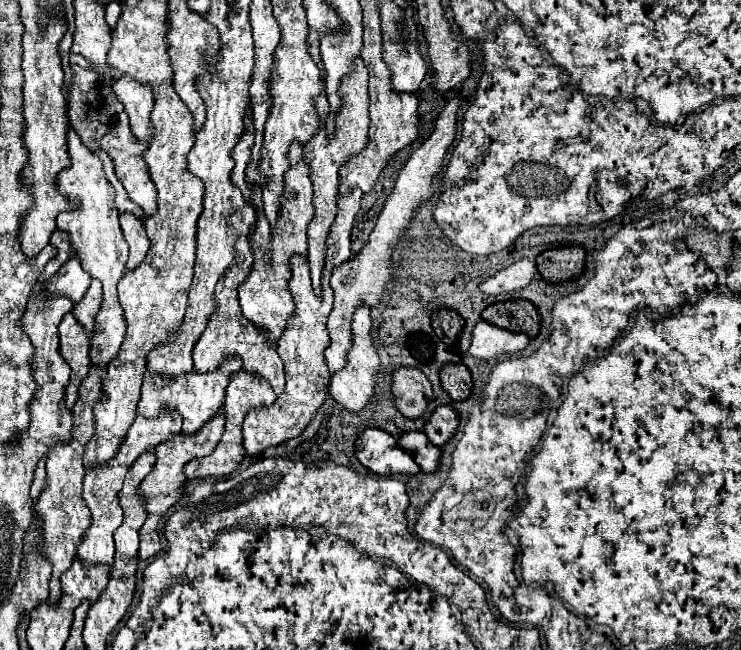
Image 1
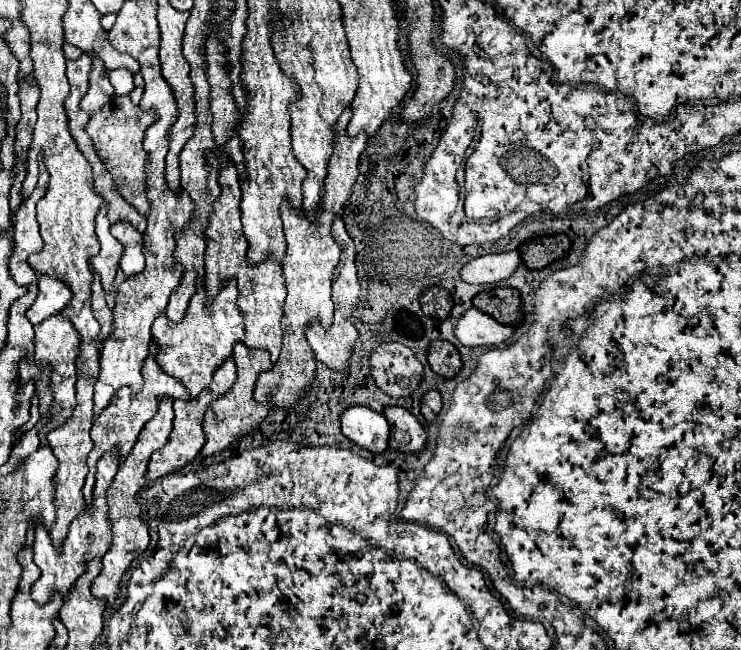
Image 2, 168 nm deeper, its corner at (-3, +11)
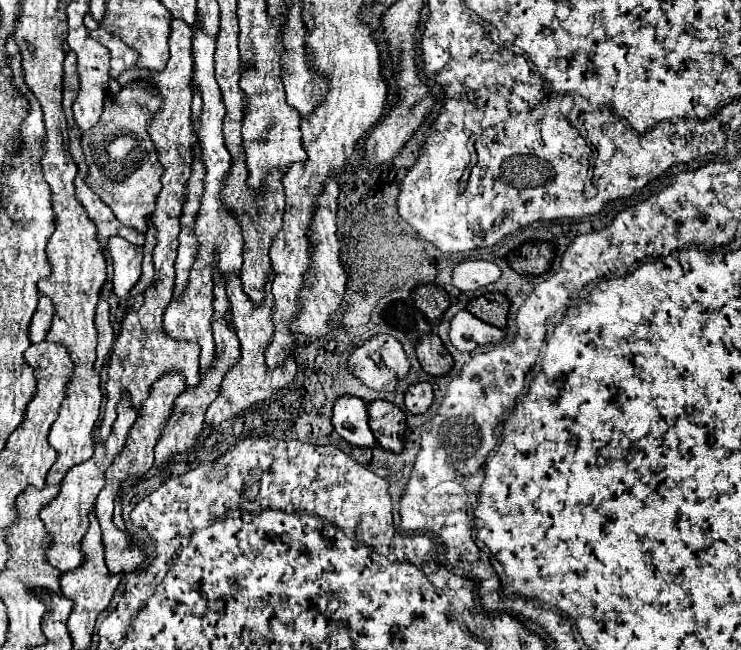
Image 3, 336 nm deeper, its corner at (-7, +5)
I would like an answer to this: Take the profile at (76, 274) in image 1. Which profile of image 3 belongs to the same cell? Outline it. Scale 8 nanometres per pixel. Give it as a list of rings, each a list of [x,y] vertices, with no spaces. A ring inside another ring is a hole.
[[[39,298],[39,304],[37,304],[37,310],[29,322],[29,340],[31,344],[37,344],[37,342],[43,342],[45,340],[45,334],[51,326],[51,318],[53,318],[53,306],[51,302],[47,302],[47,298]]]

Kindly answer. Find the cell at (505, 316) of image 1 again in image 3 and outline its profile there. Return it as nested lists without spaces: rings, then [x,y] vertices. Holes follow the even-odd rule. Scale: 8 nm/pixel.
[[[489,292],[489,294],[473,298],[467,304],[467,312],[471,312],[477,318],[483,318],[483,322],[489,322],[497,328],[505,328],[507,312],[509,312],[509,298],[499,292]]]

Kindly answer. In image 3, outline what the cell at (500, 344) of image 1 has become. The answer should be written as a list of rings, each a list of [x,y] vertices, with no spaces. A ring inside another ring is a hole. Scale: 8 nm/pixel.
[[[467,310],[457,312],[449,328],[449,340],[461,352],[473,352],[477,346],[503,340],[503,336],[503,330],[475,318]]]

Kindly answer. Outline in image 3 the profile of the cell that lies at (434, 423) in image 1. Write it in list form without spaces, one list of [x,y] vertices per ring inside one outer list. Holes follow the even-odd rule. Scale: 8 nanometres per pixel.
[[[417,382],[405,392],[405,406],[411,414],[423,414],[433,402],[433,388],[427,382]]]

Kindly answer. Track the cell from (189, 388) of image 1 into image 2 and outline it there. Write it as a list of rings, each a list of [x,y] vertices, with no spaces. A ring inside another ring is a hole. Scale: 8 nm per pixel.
[[[229,280],[227,286],[215,296],[215,300],[205,298],[205,284],[199,284],[199,296],[191,300],[191,312],[183,324],[167,324],[167,316],[159,316],[151,328],[151,340],[157,344],[155,362],[161,370],[177,378],[195,400],[203,388],[213,380],[215,370],[233,356],[233,346],[245,340],[245,320],[237,306],[237,284]]]

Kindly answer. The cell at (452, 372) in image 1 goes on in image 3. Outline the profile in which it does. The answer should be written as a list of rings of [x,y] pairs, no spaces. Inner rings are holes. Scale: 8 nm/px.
[[[425,334],[415,344],[421,368],[431,376],[443,376],[453,368],[453,358],[437,334]]]

